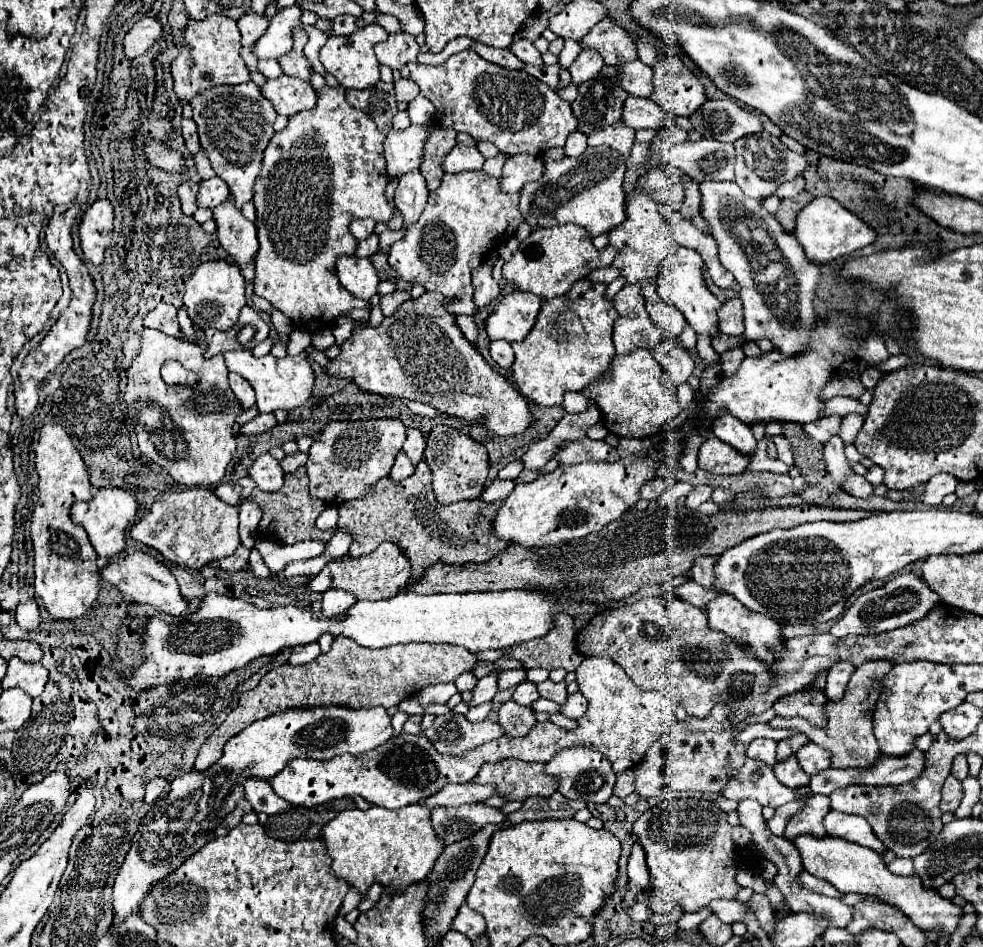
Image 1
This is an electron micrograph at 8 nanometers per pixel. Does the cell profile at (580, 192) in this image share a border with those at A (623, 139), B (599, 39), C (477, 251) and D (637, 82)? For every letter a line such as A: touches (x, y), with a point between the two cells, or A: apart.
A: touches (609, 148)
B: apart
C: touches (518, 206)
D: apart

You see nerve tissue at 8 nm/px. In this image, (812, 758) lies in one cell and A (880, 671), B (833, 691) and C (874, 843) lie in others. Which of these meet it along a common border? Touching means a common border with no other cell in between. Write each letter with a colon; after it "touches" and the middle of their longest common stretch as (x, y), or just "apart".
A: touches (825, 748)
B: apart
C: apart

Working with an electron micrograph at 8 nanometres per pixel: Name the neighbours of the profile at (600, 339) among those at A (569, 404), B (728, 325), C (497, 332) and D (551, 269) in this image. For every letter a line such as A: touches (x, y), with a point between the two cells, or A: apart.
A: touches (570, 391)
B: apart
C: touches (533, 327)
D: touches (566, 290)

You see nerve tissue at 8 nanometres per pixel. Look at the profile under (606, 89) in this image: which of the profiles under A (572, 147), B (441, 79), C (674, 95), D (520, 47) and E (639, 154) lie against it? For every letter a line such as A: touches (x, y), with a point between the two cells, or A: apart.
A: touches (581, 132)
B: touches (574, 116)
C: apart
D: apart
E: apart

